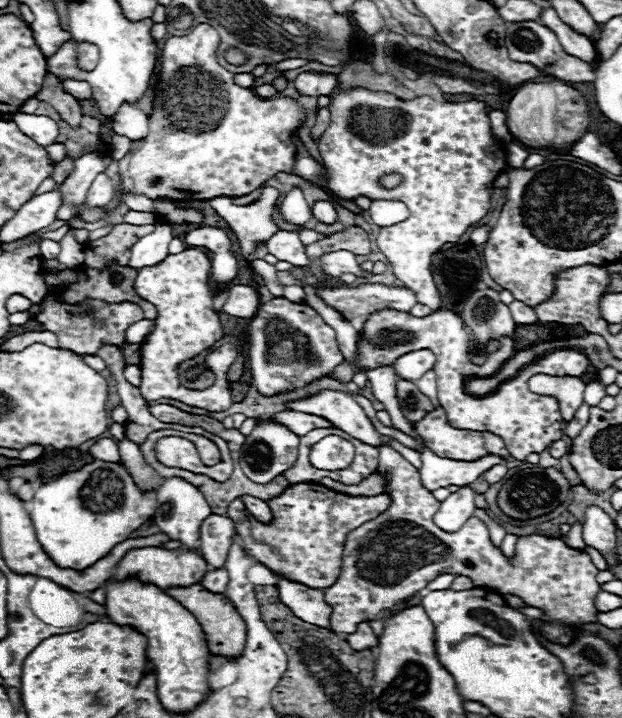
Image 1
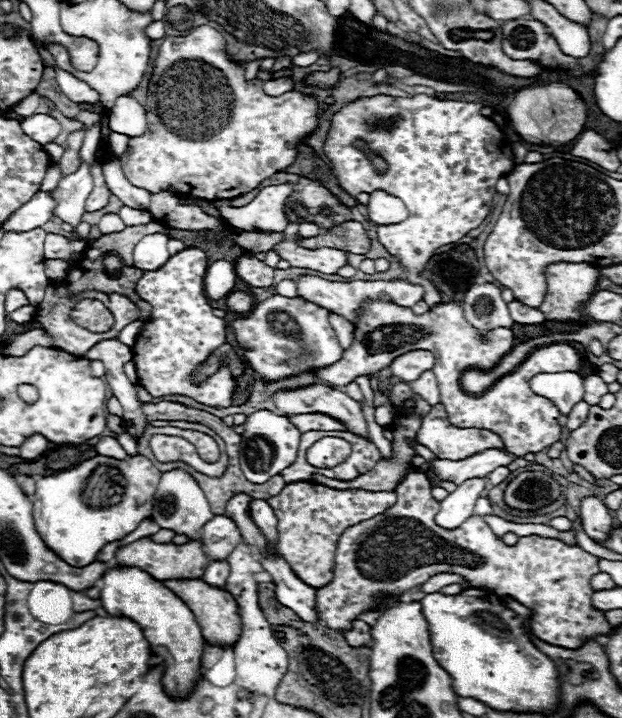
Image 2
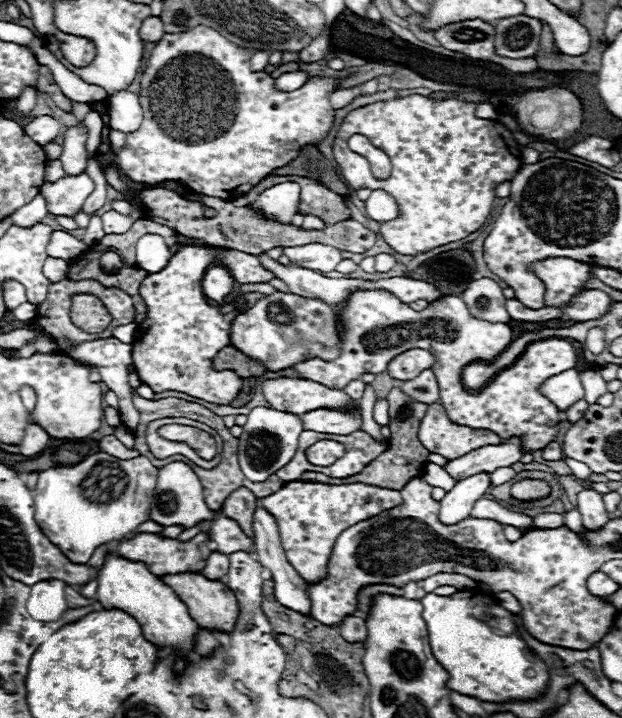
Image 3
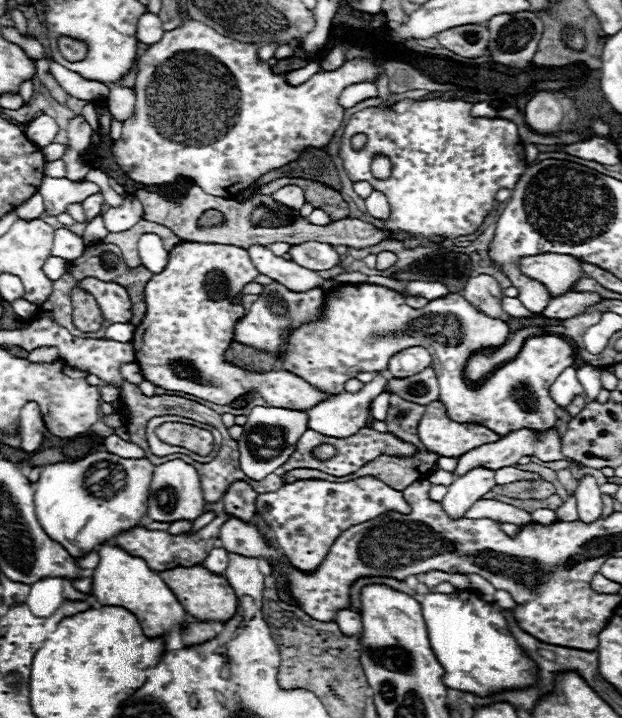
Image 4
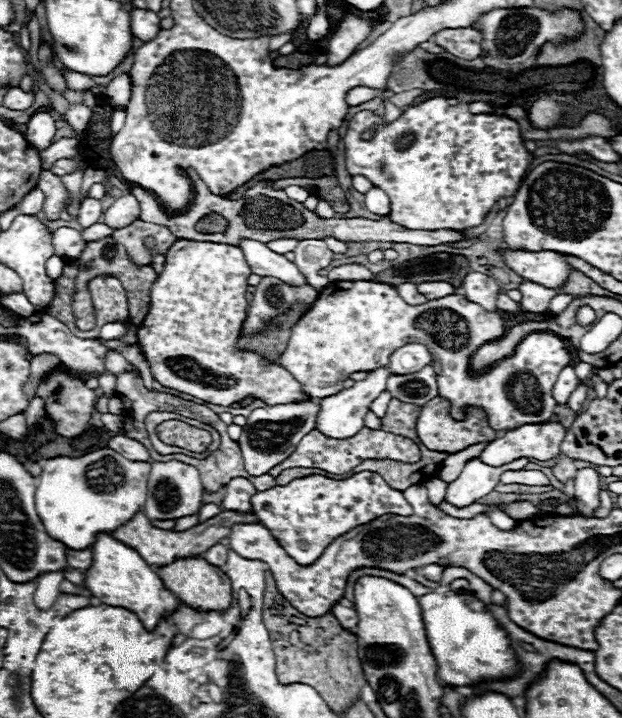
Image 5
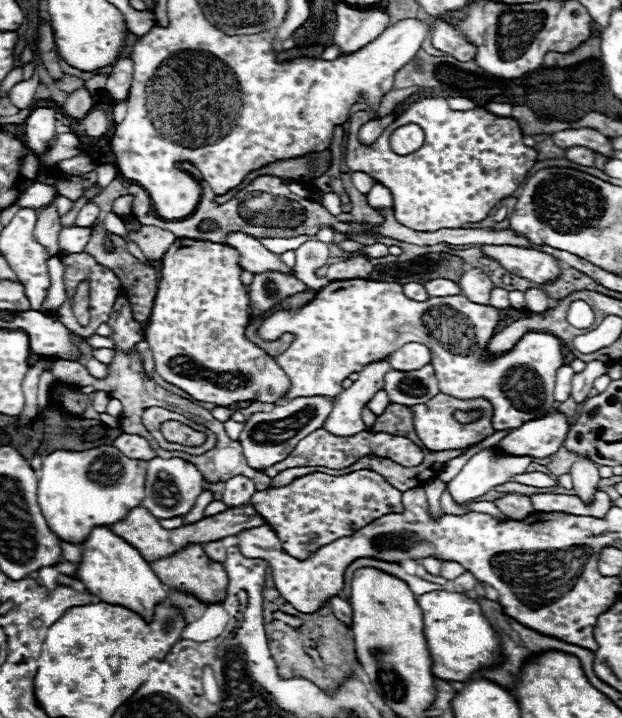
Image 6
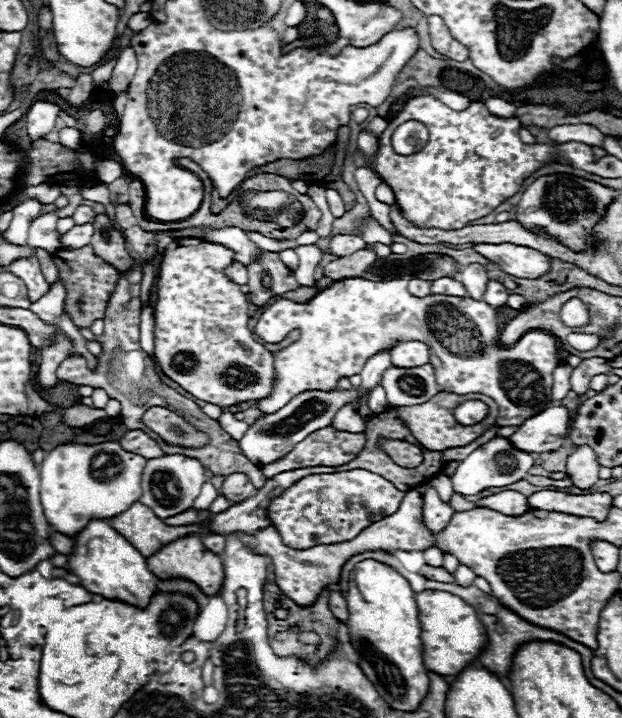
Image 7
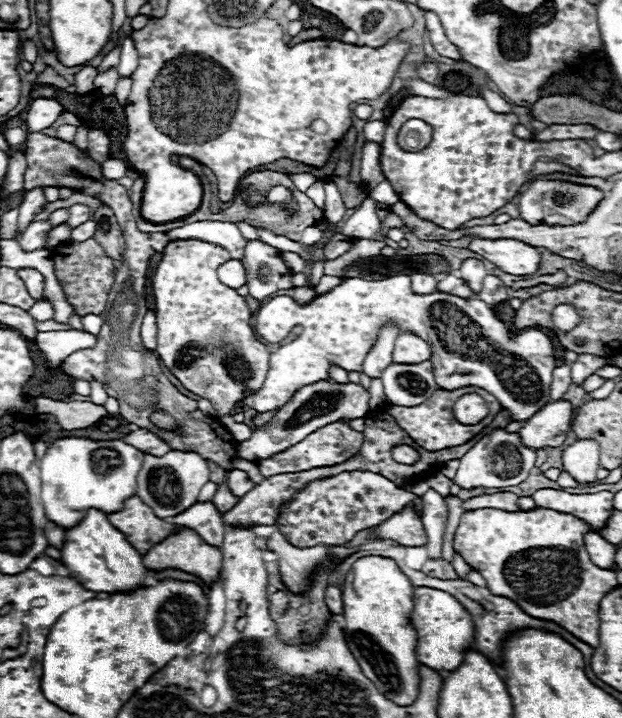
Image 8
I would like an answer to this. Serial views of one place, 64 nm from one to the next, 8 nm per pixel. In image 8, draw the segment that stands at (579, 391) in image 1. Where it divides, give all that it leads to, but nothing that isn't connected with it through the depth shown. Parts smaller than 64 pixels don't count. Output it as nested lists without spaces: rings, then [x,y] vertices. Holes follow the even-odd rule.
[[[570,364],[554,368],[554,378],[552,378],[552,384],[550,384],[550,396],[552,396],[552,400],[560,400],[566,394],[570,382],[572,382],[570,380]]]

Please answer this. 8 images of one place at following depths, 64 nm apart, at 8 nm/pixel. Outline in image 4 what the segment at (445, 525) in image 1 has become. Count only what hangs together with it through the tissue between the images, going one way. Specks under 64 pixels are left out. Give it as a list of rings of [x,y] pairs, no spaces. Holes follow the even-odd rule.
[[[474,468],[464,476],[454,478],[452,486],[448,488],[448,494],[444,496],[442,510],[448,518],[458,520],[464,518],[468,508],[480,500],[486,492],[490,492],[496,486],[494,482],[494,470],[488,468]]]

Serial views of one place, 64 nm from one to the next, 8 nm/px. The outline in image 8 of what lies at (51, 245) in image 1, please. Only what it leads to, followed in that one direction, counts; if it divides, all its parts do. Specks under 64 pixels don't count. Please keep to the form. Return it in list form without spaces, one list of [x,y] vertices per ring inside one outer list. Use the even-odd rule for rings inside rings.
[[[88,220],[88,222],[76,226],[76,228],[70,232],[70,240],[68,240],[68,242],[70,242],[70,244],[72,244],[72,242],[84,242],[84,240],[92,238],[94,232],[96,232],[96,224],[94,224],[92,220]]]

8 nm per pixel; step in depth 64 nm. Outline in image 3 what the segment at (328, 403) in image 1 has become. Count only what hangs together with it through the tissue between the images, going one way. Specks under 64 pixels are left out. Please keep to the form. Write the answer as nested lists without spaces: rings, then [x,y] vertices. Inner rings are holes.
[[[376,290],[356,292],[346,312],[338,318],[346,332],[346,338],[342,340],[342,354],[332,362],[306,360],[302,364],[296,364],[294,370],[308,380],[276,378],[264,382],[262,390],[272,408],[292,414],[310,412],[316,408],[352,410],[354,400],[342,392],[342,388],[348,382],[358,380],[362,374],[368,372],[384,372],[390,360],[396,358],[400,352],[406,352],[408,348],[424,348],[436,356],[434,374],[440,384],[440,404],[446,408],[446,414],[454,424],[484,428],[496,432],[502,440],[518,436],[522,438],[522,448],[526,452],[542,450],[552,440],[556,440],[556,424],[560,422],[560,410],[552,406],[552,402],[546,396],[540,394],[538,386],[540,380],[544,380],[544,376],[554,376],[556,372],[576,368],[578,356],[570,342],[560,338],[532,342],[514,366],[502,370],[486,388],[472,394],[462,384],[464,364],[470,364],[472,360],[494,360],[500,352],[504,352],[504,348],[514,340],[512,328],[508,324],[490,324],[472,318],[466,304],[458,296],[438,298],[430,302],[426,310],[416,312],[408,304],[402,304],[396,296]],[[322,384],[328,384],[328,388]]]

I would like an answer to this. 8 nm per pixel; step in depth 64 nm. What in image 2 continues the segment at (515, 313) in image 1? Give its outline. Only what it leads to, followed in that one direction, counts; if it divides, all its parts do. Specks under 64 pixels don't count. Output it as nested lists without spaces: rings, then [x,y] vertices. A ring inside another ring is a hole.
[[[518,300],[510,302],[510,304],[508,304],[508,310],[510,310],[512,320],[518,322],[518,324],[542,324],[542,322],[546,320],[540,310],[530,308],[530,306],[526,306],[526,304],[520,304]]]

